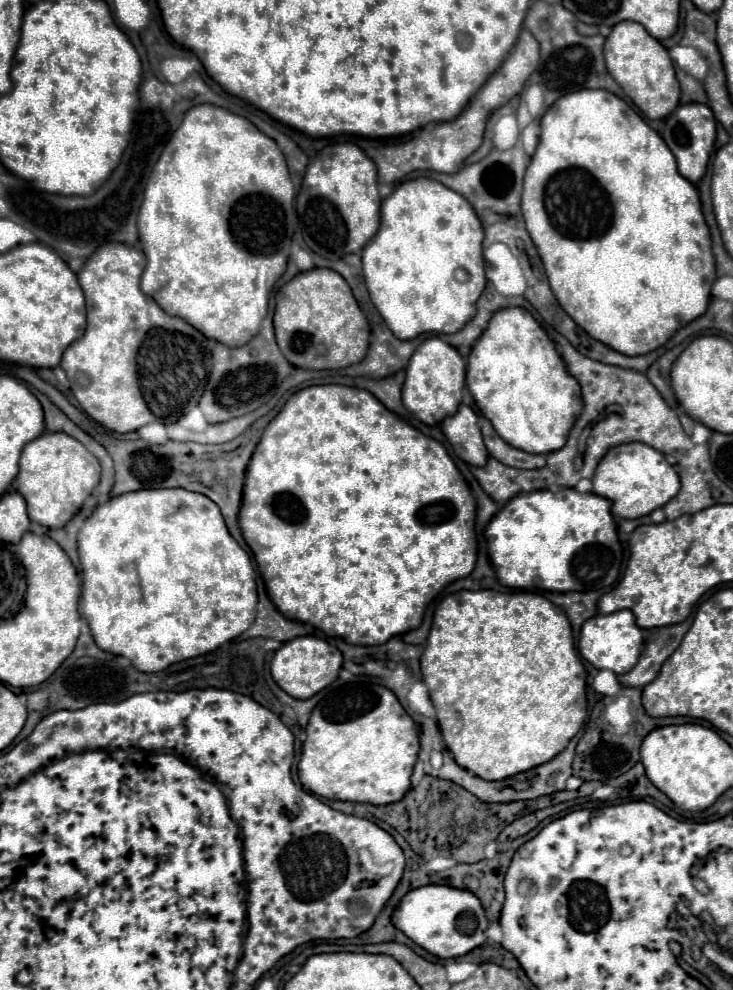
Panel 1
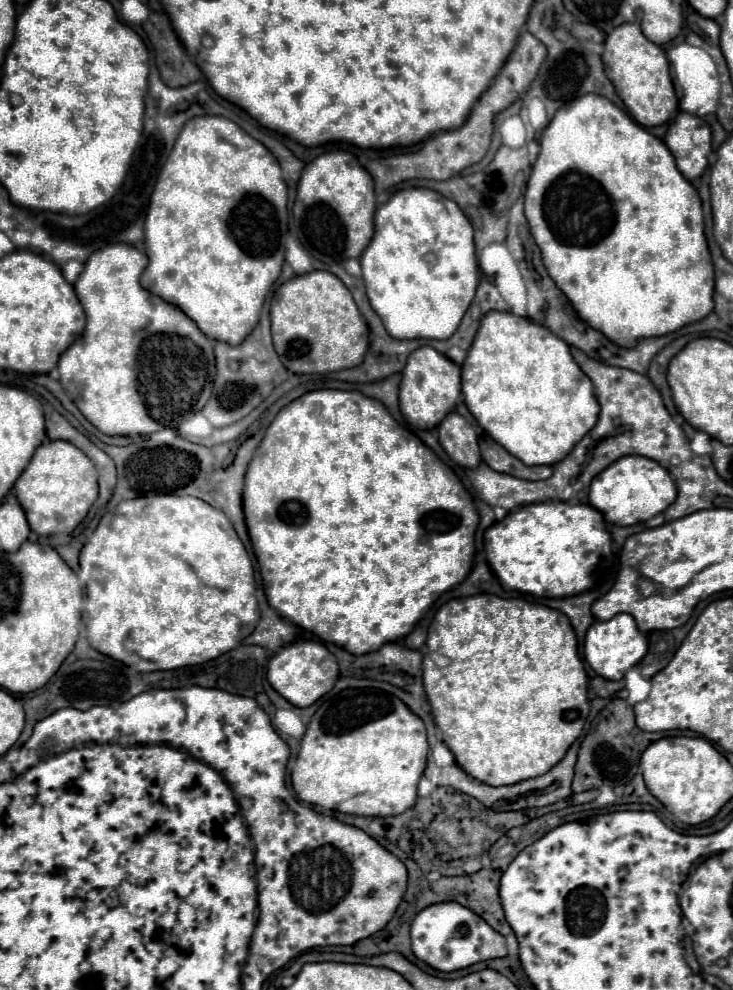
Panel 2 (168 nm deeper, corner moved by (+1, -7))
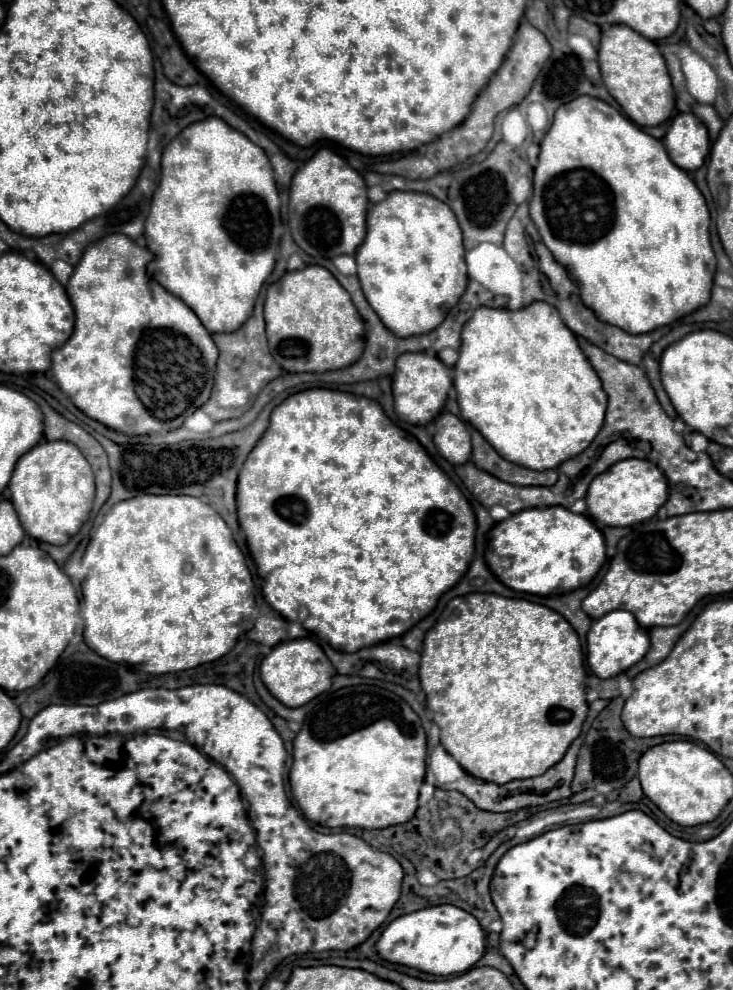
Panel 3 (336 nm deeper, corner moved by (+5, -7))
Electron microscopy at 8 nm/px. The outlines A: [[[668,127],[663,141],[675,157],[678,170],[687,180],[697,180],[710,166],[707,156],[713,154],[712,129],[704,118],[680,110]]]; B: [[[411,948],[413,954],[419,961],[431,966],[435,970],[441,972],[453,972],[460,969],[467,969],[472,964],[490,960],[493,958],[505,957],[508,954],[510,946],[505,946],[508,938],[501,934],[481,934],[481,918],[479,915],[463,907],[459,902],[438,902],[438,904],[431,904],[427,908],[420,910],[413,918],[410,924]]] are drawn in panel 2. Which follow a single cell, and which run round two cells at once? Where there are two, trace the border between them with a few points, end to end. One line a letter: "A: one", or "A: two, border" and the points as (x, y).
A: one
B: one

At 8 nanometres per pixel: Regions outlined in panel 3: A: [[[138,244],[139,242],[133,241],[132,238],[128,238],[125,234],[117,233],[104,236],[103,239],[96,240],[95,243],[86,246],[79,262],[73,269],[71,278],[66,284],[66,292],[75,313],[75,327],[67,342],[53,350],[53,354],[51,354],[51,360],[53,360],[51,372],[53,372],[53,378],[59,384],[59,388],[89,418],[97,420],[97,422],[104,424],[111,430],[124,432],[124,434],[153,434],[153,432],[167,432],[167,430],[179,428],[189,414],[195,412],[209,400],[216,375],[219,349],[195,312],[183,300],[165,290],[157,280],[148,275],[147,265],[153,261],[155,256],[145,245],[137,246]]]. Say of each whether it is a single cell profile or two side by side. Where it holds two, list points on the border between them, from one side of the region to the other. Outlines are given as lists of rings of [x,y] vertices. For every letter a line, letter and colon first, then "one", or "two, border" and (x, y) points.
A: one

